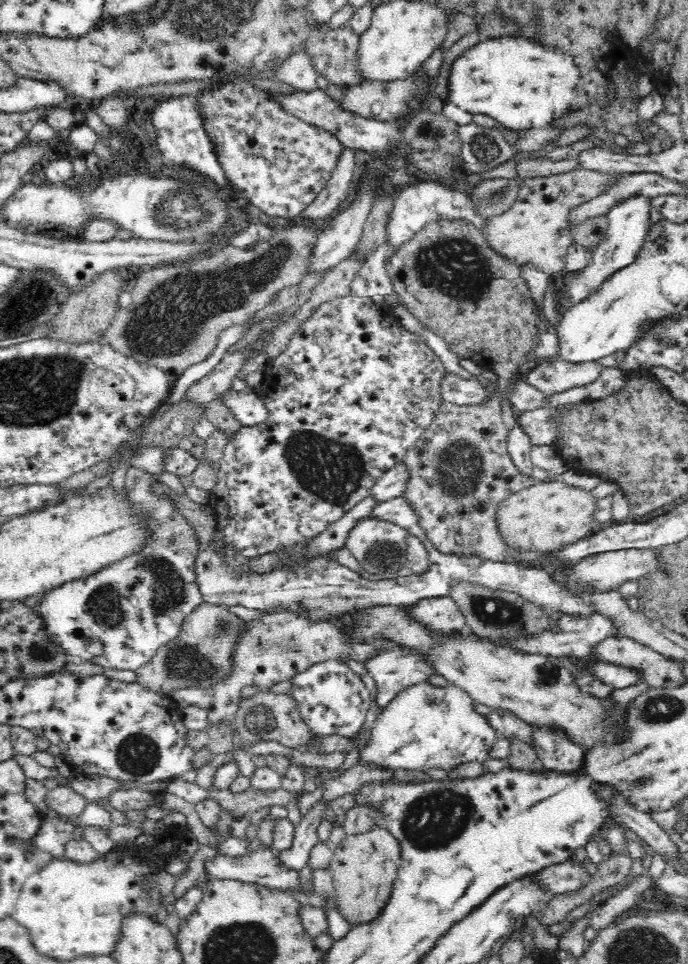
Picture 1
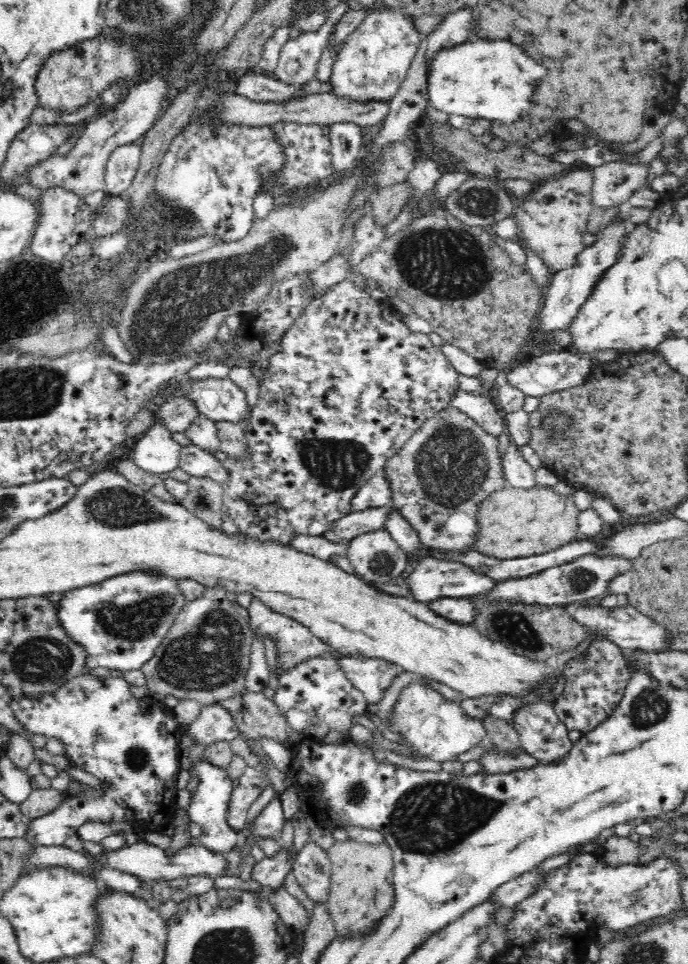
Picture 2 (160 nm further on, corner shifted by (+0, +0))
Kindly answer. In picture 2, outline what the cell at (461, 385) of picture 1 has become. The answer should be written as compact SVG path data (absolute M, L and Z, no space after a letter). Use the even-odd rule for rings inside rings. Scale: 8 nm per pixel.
M458 388L451 396L450 406L470 415L482 429L490 431L492 435L500 436L506 429L504 415L495 404L492 393L472 394Z

